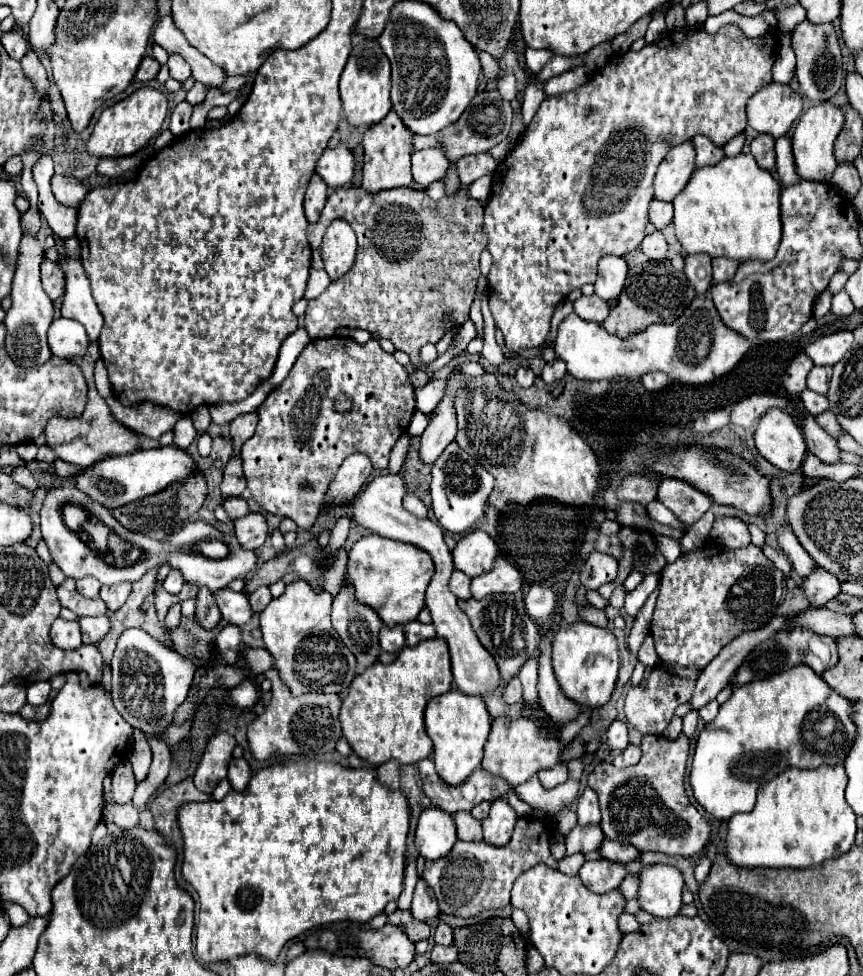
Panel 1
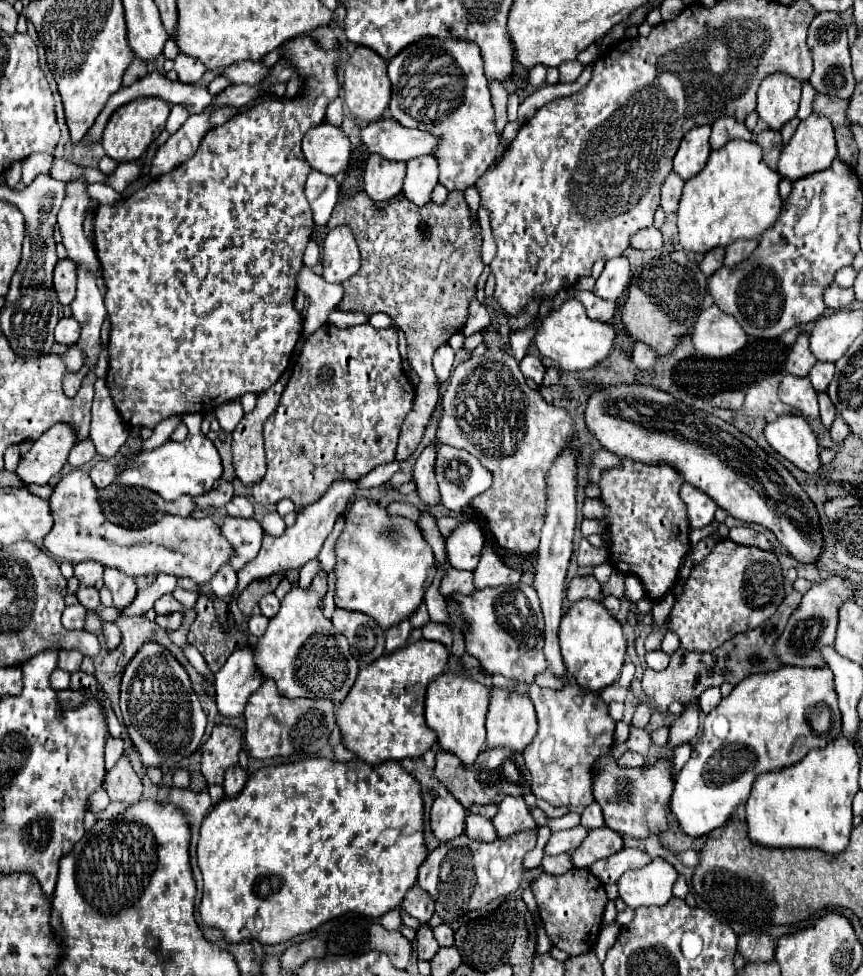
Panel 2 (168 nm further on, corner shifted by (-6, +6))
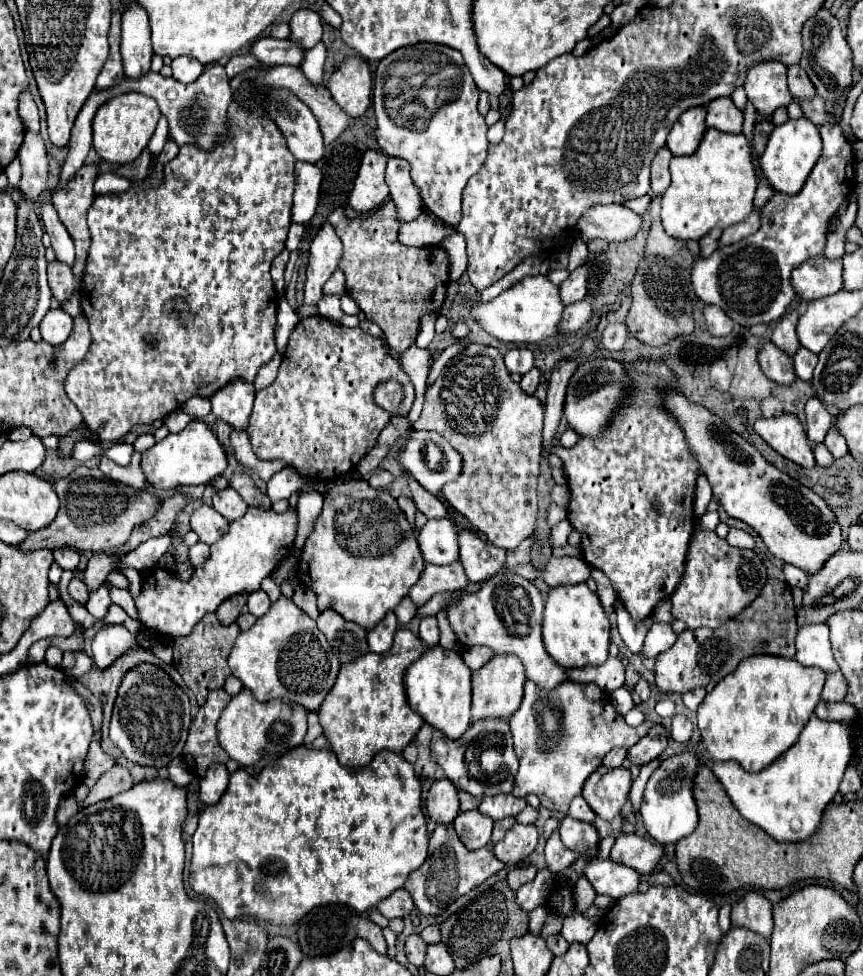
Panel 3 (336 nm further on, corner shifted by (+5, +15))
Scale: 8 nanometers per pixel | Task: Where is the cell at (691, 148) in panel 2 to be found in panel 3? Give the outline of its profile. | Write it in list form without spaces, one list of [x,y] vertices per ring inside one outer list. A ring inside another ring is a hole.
[[[693,107],[681,113],[679,121],[669,131],[667,147],[675,157],[691,155],[697,151],[705,133],[705,107]]]

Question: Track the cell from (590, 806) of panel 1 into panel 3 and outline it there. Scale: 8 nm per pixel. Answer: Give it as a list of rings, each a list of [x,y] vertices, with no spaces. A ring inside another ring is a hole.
[[[579,795],[571,801],[571,807],[569,807],[569,815],[575,817],[575,819],[581,819],[581,821],[587,821],[587,823],[593,823],[595,821],[595,813],[593,809],[587,805],[587,801]]]

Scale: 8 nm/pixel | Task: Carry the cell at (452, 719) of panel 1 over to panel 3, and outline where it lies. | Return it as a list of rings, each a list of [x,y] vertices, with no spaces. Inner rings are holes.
[[[439,645],[429,649],[405,673],[405,693],[411,709],[423,717],[433,729],[455,741],[471,725],[471,669],[459,653],[445,651]]]

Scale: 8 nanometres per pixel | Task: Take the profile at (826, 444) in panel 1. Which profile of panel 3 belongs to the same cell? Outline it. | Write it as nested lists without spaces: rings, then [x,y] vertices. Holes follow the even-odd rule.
[[[767,343],[763,347],[763,351],[759,353],[759,363],[763,373],[779,385],[793,385],[797,379],[793,369],[793,359],[785,355],[781,349],[777,349],[773,343]]]

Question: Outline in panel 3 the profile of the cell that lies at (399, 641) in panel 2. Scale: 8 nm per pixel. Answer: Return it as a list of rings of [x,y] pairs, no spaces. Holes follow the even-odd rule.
[[[393,611],[387,613],[385,619],[379,621],[379,625],[375,625],[375,629],[371,629],[371,631],[367,633],[367,641],[369,641],[371,651],[375,651],[375,653],[385,653],[385,651],[389,651],[391,645],[393,645],[393,635],[395,635],[397,627],[399,627],[399,625],[397,625],[395,613],[393,613]]]

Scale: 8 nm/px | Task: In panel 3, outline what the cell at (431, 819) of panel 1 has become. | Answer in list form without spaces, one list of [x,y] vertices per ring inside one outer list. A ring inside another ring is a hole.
[[[449,779],[435,781],[427,793],[427,813],[435,823],[453,823],[459,813],[459,799],[457,789]]]

